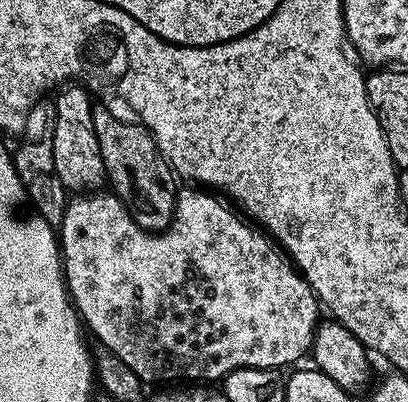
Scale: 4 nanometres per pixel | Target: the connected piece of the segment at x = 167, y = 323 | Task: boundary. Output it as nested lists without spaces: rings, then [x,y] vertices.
[[[187,186],[184,192],[182,189],[176,195],[175,217],[171,219],[171,225],[162,232],[146,232],[145,229],[137,226],[137,222],[133,222],[127,207],[110,191],[96,190],[79,194],[68,203],[57,235],[61,245],[63,279],[67,281],[69,299],[75,305],[75,311],[79,313],[86,331],[88,333],[91,331],[96,341],[104,343],[117,358],[121,358],[121,361],[129,366],[130,370],[135,371],[143,382],[149,380],[219,382],[230,372],[236,372],[238,368],[283,370],[286,364],[295,364],[302,356],[306,357],[310,353],[311,344],[315,340],[315,330],[321,323],[319,297],[315,295],[312,288],[308,288],[306,280],[296,271],[292,261],[284,255],[274,239],[262,227],[256,226],[250,219],[244,218],[238,211],[235,213],[234,210],[236,211],[226,199],[220,198],[214,191]]]

